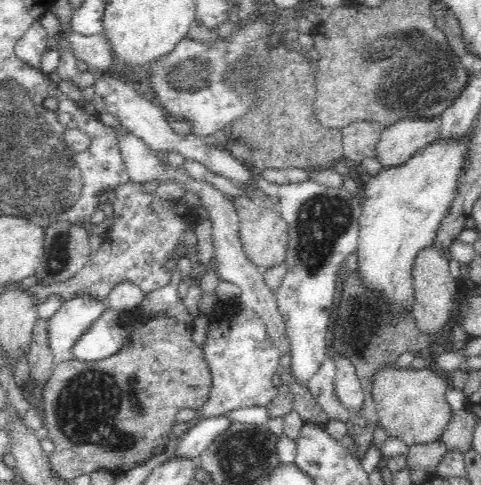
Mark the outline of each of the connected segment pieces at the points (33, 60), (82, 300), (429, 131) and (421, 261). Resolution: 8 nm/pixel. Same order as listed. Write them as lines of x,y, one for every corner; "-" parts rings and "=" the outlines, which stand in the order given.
38,20
32,24
26,35
15,44
15,53
25,66
41,70
40,60
51,45
52,40
=
74,296
62,304
58,312
49,318
46,332
55,365
73,360
74,343
108,308
106,300
100,302
93,296
=
406,118
388,125
376,143
375,157
383,169
406,164
412,156
438,139
439,119
=
428,246
415,255
415,263
412,270
412,288
414,289
414,304
410,309
415,319
416,328
420,332
446,332
446,326
450,322
452,312
459,304
456,304
458,286
448,269
449,260
435,248

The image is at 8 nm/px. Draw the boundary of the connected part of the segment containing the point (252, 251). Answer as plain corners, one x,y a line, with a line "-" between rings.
244,196
234,198
232,201
240,217
239,239
245,258
263,271
284,263
289,245
289,226
278,209
276,211
268,209
262,202

